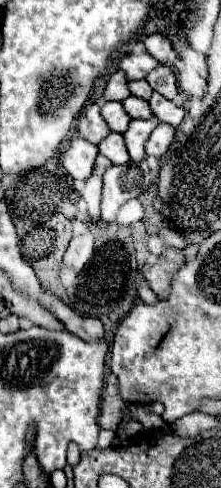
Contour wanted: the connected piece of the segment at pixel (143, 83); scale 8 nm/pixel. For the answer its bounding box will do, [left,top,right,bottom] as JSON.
[128,79,152,99]

